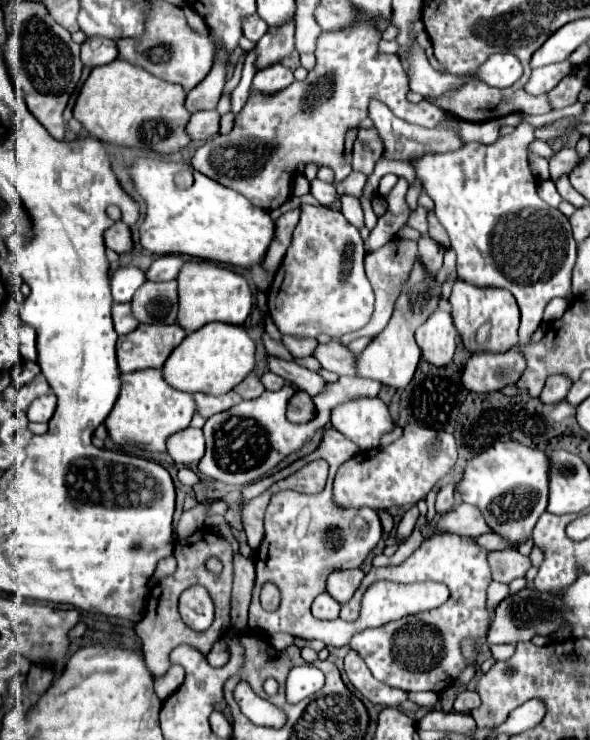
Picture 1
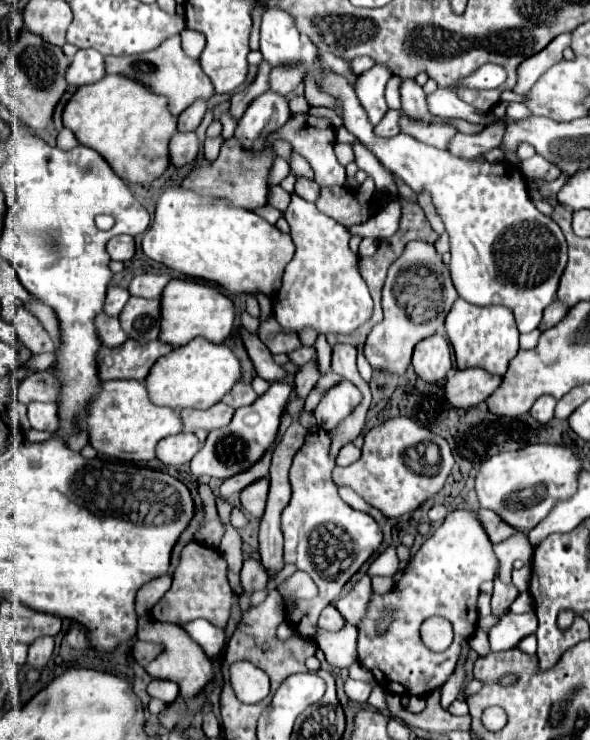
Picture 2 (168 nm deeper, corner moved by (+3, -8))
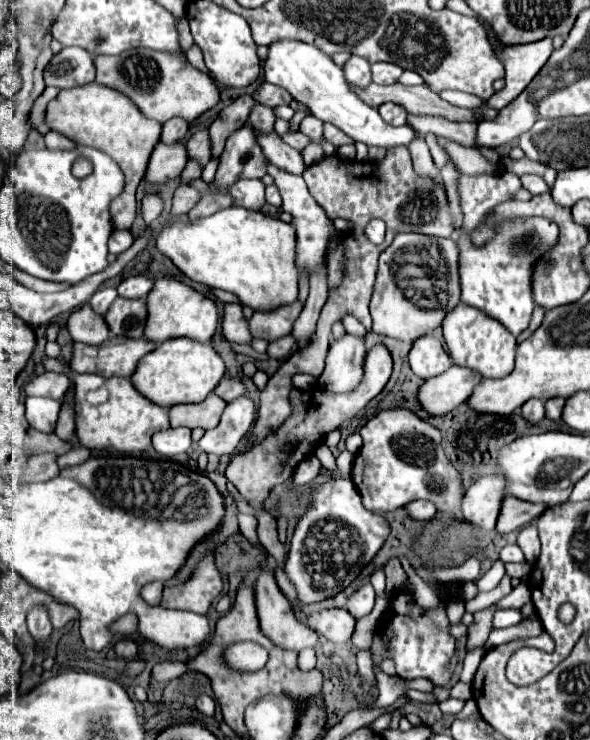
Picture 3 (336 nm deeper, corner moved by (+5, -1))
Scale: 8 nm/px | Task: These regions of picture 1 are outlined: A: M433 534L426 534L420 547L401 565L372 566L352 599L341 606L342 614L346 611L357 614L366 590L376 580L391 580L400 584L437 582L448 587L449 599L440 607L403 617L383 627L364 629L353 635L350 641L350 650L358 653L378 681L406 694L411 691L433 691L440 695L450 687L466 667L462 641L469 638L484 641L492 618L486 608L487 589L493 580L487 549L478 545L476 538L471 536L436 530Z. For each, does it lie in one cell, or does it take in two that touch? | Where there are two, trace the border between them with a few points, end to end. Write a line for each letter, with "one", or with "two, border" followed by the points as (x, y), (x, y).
A: one

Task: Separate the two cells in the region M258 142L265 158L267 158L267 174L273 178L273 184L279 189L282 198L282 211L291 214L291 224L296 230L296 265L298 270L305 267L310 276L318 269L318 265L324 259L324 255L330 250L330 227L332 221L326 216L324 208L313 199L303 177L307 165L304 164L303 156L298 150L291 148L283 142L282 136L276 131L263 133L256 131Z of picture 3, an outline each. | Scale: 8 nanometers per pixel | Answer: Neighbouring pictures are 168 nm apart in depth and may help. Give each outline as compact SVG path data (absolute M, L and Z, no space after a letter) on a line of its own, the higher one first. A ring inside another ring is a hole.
M256 131L256 142L258 142L268 163L287 170L294 175L304 175L307 165L304 164L303 156L298 150L291 148L283 142L282 136L276 131L263 133Z
M267 164L267 174L273 178L273 184L279 189L282 198L282 211L291 214L293 221L291 224L296 230L296 265L298 270L305 267L310 276L318 269L318 265L324 259L324 255L330 250L330 227L332 221L326 216L324 208L313 199L307 188L307 184L302 175L294 175L287 170Z

